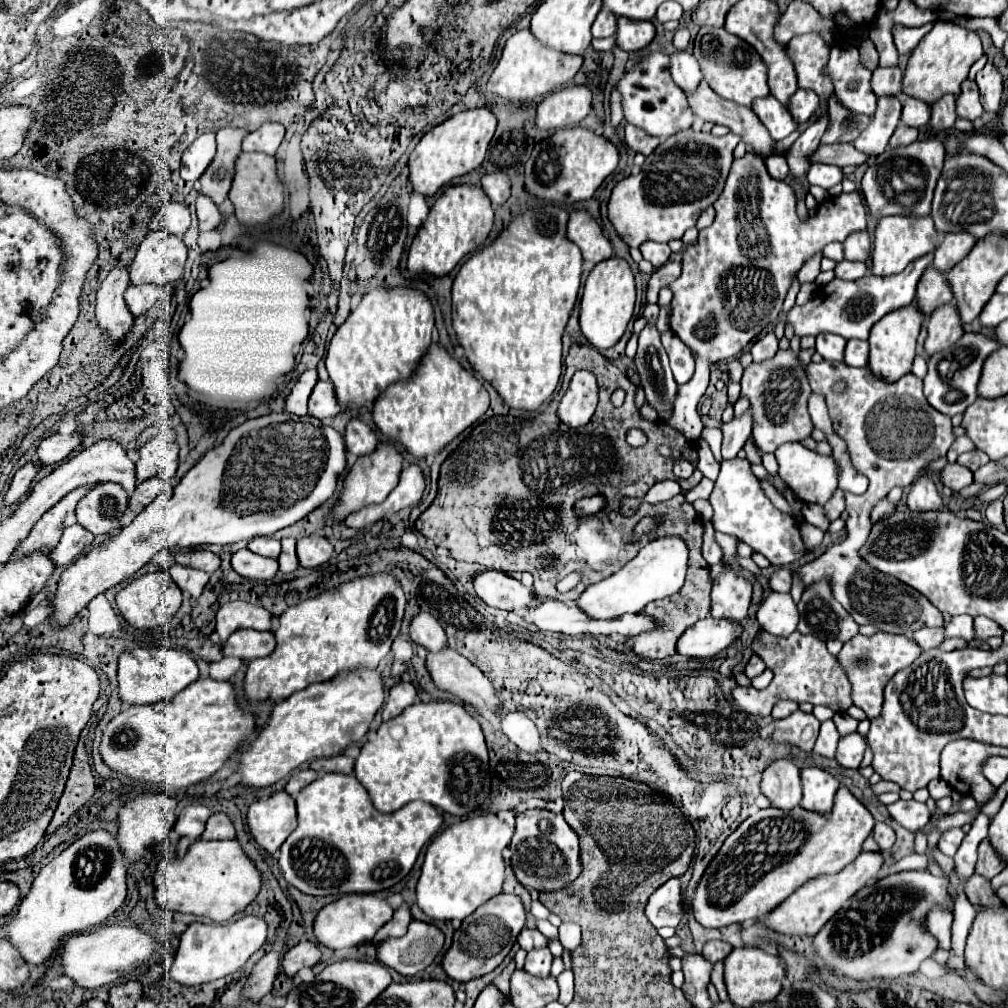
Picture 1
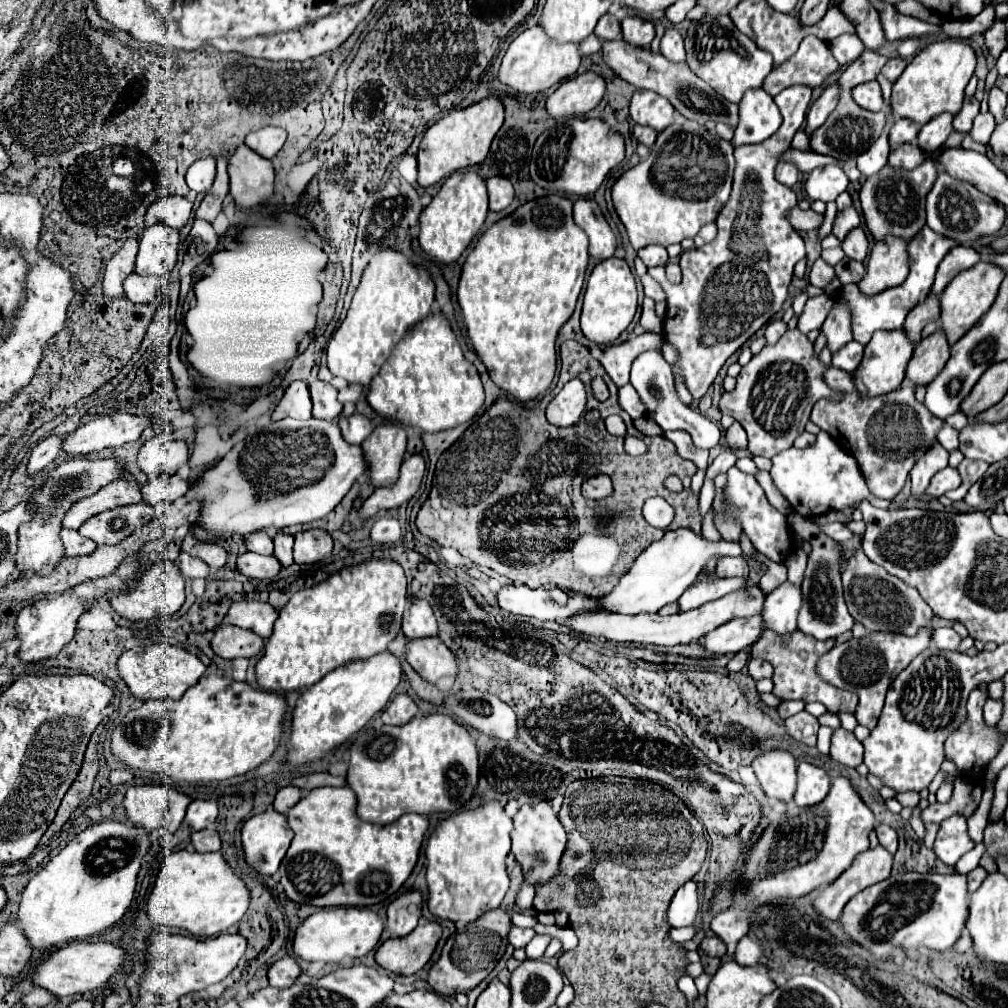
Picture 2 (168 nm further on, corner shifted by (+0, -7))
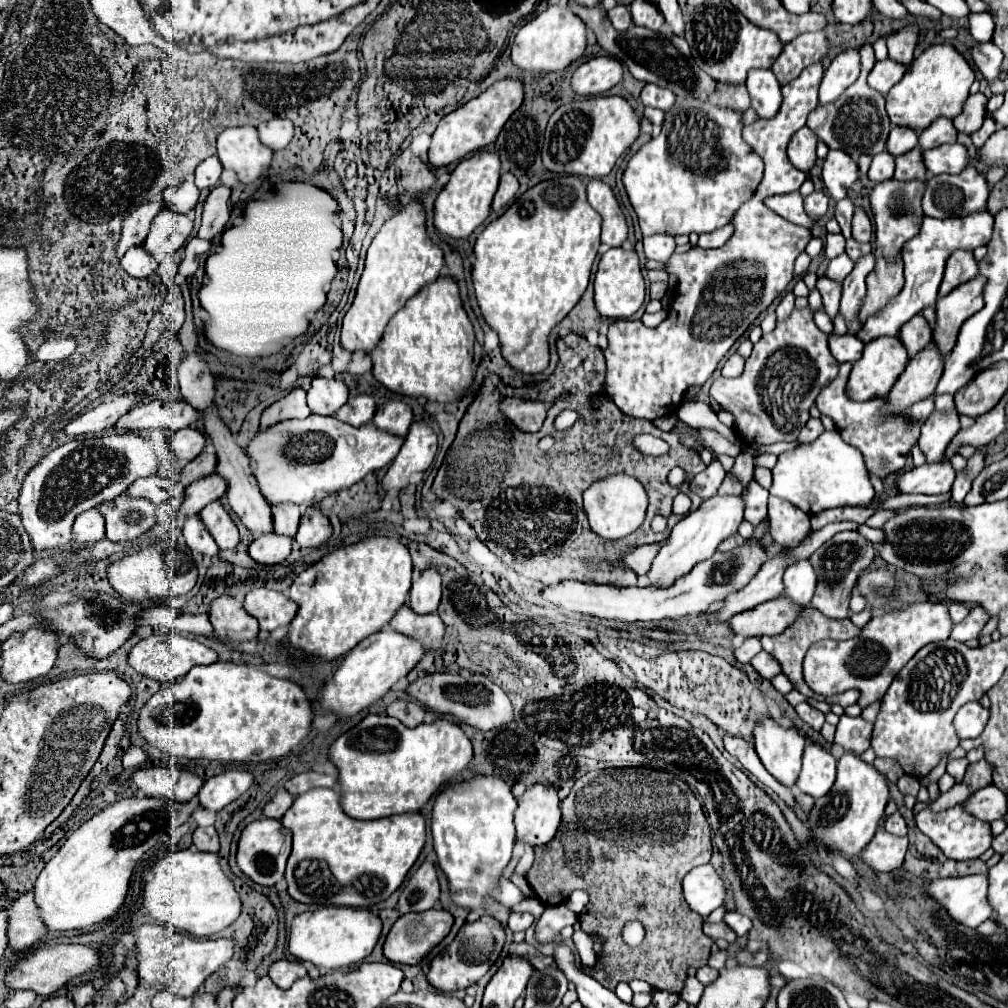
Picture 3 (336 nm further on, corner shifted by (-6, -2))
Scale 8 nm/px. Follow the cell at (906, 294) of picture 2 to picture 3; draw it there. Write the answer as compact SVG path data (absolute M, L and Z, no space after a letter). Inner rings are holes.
M988 211L974 213L972 217L954 217L954 219L924 217L920 233L914 239L906 241L904 247L902 247L904 277L906 277L904 289L896 297L892 297L886 303L886 307L880 309L880 313L874 313L872 317L868 317L868 321L860 329L858 337L864 343L870 343L872 339L882 337L882 335L892 335L894 337L894 335L900 333L900 327L908 319L912 319L924 307L934 305L936 295L938 295L938 287L940 287L940 281L942 281L942 275L944 275L946 259L956 249L974 251L980 245L988 245L988 241L992 239L992 225L994 225L994 217Z

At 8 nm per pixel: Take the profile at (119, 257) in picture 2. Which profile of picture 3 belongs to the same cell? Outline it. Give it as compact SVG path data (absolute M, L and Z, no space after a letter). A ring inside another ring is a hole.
M144 203L124 219L122 237L120 237L120 243L116 247L118 261L124 257L124 253L130 247L138 247L144 243L144 239L148 237L150 223L160 213L160 209L162 209L162 203Z

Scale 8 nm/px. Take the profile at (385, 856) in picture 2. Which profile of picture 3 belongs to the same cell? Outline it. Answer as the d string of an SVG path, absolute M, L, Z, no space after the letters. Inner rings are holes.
M312 789L294 799L294 805L284 813L282 823L294 835L294 847L286 865L288 893L300 903L316 905L348 905L370 907L388 899L404 881L406 873L418 859L426 841L426 821L420 813L402 813L388 819L360 821L342 811L340 793L336 789Z

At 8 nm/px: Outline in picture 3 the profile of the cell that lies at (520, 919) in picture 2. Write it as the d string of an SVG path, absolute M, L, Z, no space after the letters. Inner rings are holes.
M478 775L468 783L452 785L436 797L432 811L432 839L438 865L448 879L450 899L464 909L484 909L498 887L504 867L510 861L516 841L514 831L516 799L510 787L498 777Z

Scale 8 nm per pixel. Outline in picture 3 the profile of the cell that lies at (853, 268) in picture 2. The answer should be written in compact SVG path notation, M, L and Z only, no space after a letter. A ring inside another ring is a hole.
M848 239L848 241L846 241L846 255L848 255L852 261L858 261L858 259L864 257L866 253L870 253L870 245L860 245L860 243L856 243L854 239Z

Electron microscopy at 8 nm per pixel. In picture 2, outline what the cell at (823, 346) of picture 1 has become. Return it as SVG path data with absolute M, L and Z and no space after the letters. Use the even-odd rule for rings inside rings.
M836 302L834 308L830 310L822 332L828 338L828 348L832 352L840 350L844 344L852 340L852 330L850 330L850 308L844 302Z

